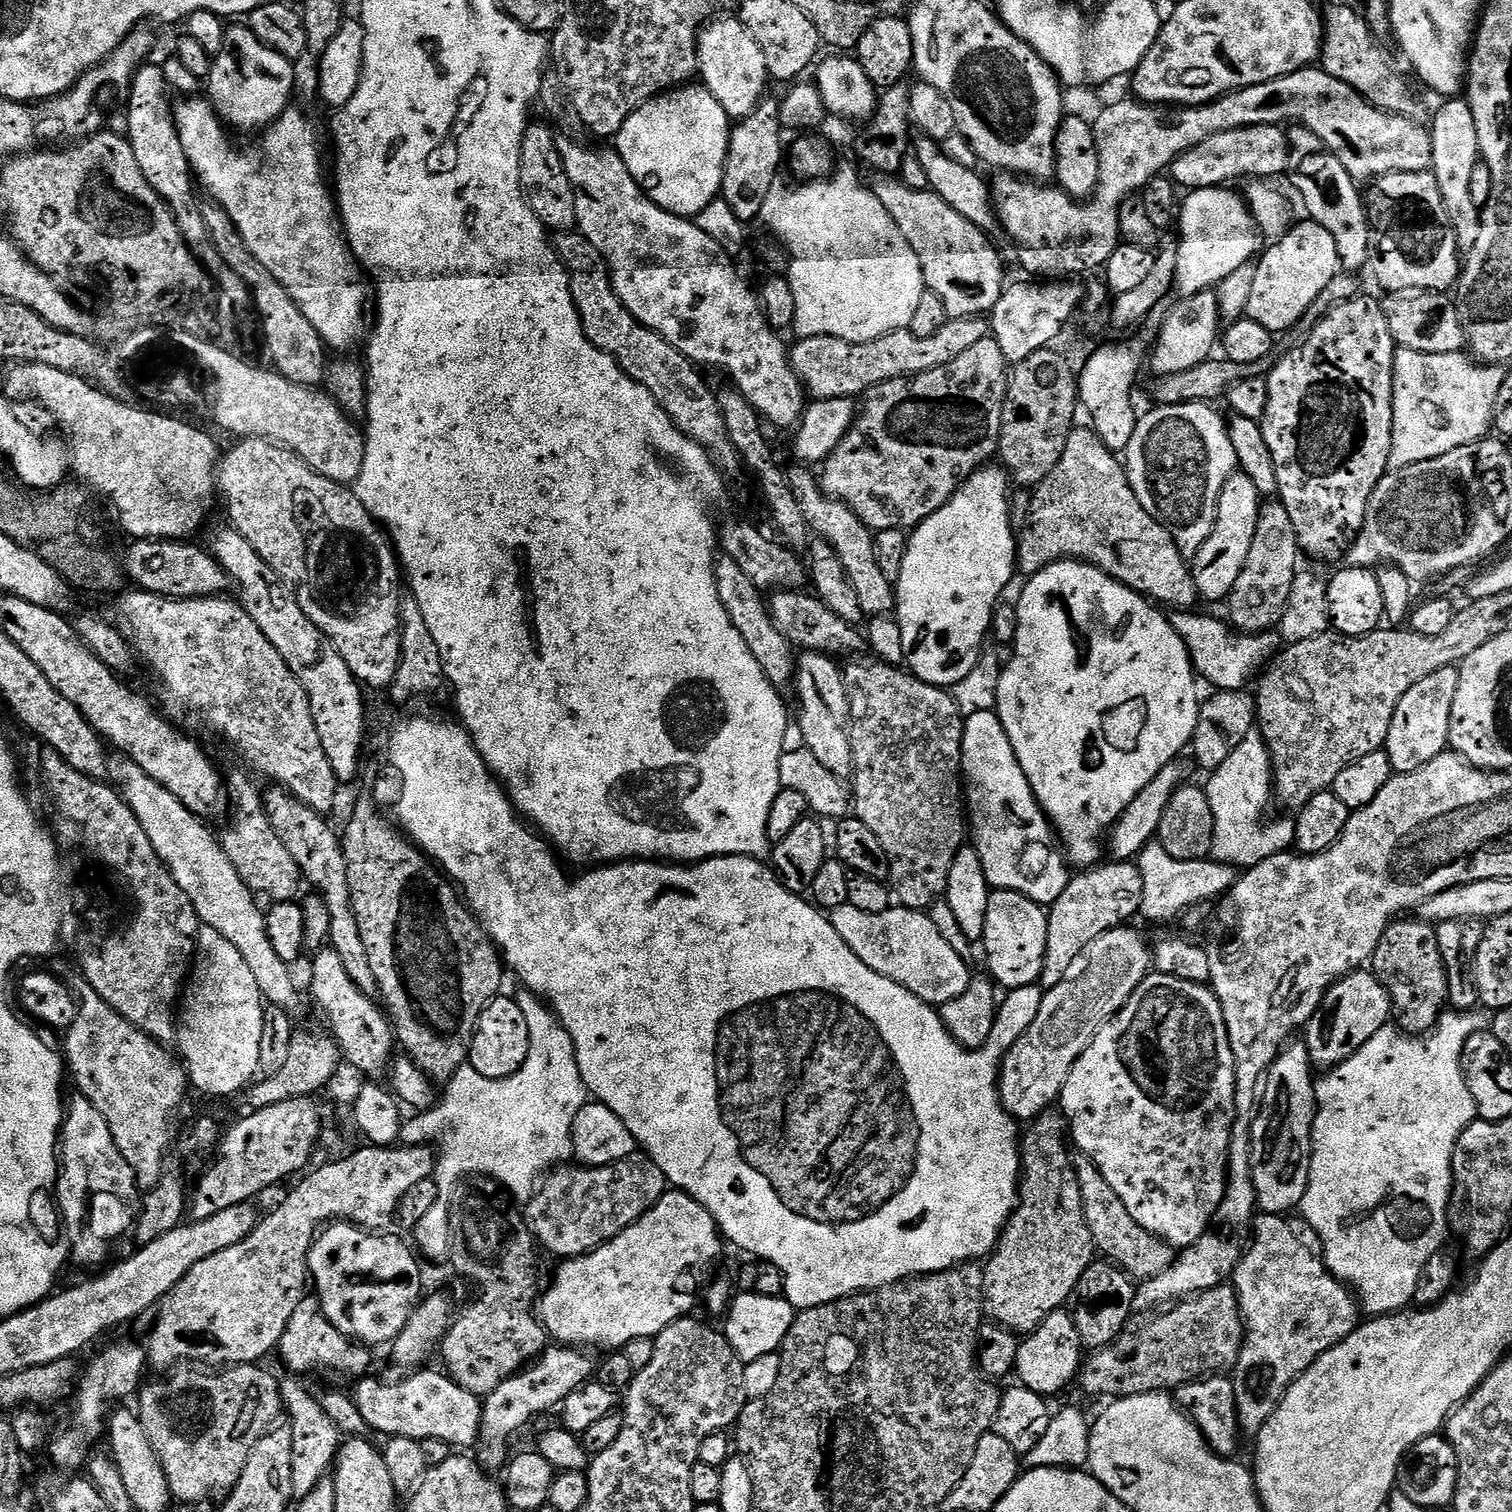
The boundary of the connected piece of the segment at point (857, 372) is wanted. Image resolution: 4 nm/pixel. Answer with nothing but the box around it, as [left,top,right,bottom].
[790,316,990,400]

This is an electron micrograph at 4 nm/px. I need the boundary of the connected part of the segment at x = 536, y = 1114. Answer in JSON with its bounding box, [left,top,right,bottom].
[399,990,590,1202]

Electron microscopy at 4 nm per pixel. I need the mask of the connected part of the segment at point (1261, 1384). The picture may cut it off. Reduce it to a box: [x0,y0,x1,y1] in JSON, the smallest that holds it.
[1231,1214,1362,1434]

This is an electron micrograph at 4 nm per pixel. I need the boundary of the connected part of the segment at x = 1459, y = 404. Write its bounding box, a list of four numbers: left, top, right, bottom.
[1392,348,1506,468]

